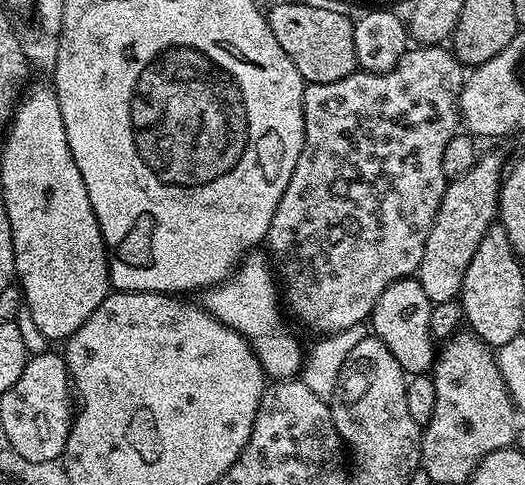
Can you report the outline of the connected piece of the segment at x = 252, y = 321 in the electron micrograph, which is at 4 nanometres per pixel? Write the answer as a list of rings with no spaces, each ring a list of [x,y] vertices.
[[[260,250],[249,251],[231,275],[213,284],[203,293],[202,307],[248,341],[248,345],[260,360],[260,365],[264,367],[265,377],[273,381],[286,380],[295,377],[301,371],[306,352],[305,349],[300,349],[299,342],[288,333],[282,300],[278,295],[278,280],[270,267],[269,257],[263,251],[256,251]]]

